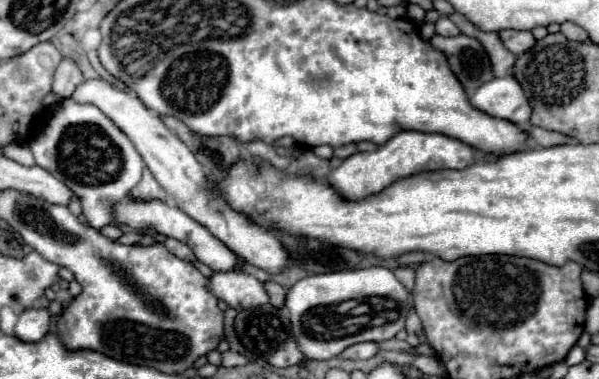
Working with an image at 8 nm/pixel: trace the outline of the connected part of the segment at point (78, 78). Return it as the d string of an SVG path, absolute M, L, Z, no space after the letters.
M63 59L55 71L53 93L61 99L69 99L79 83L83 83L81 69L77 67L77 63L73 59Z

